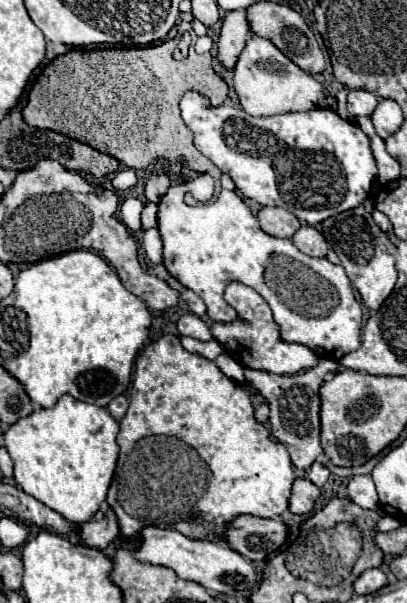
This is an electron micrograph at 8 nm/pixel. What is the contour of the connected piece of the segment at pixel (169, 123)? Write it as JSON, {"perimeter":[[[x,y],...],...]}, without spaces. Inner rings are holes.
{"perimeter":[[[176,39],[130,49],[72,49],[44,67],[28,93],[28,103],[22,111],[24,121],[86,143],[100,153],[116,157],[130,169],[146,169],[156,159],[182,161],[196,173],[210,173],[218,185],[222,173],[190,143],[190,129],[178,115],[178,95],[194,87],[218,107],[228,97],[228,85],[214,69],[210,53],[198,55],[192,47],[186,59],[176,61],[172,57],[174,47]]]}

